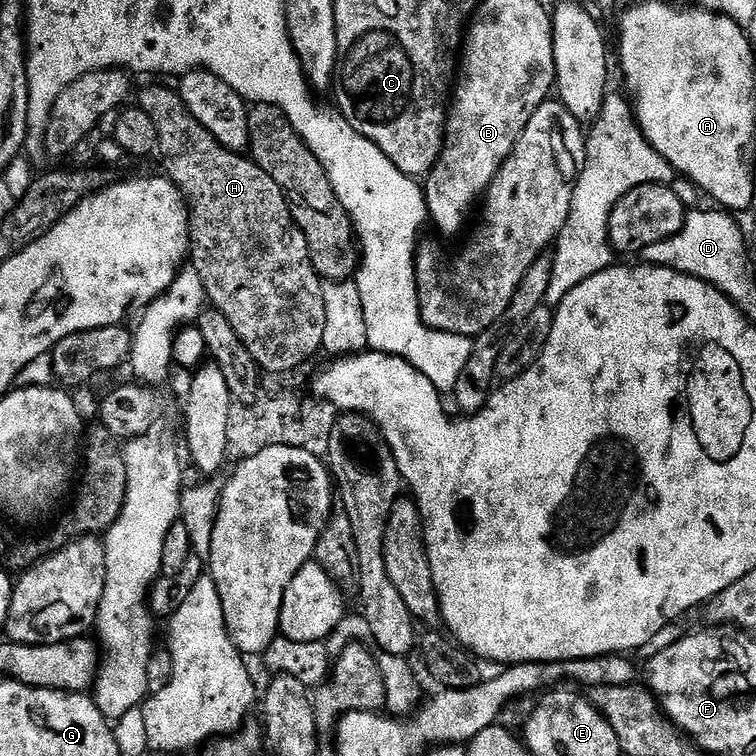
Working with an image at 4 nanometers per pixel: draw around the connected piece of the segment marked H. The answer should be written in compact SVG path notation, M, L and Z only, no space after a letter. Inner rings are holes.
M154 84L141 90L137 105L150 115L154 122L157 137L157 155L160 156L165 168L167 179L176 185L176 189L184 196L184 203L188 209L188 238L190 241L190 265L202 278L202 285L205 286L205 294L210 301L211 307L226 316L230 326L241 340L243 346L253 356L261 373L280 372L280 374L295 373L308 359L317 351L321 351L323 342L323 290L320 276L314 270L312 259L308 253L308 243L300 225L292 217L292 209L288 203L286 193L281 189L274 179L270 178L266 171L259 168L255 159L246 158L243 153L231 151L217 142L212 134L193 115L189 108L181 100L179 91L168 89L164 86Z

